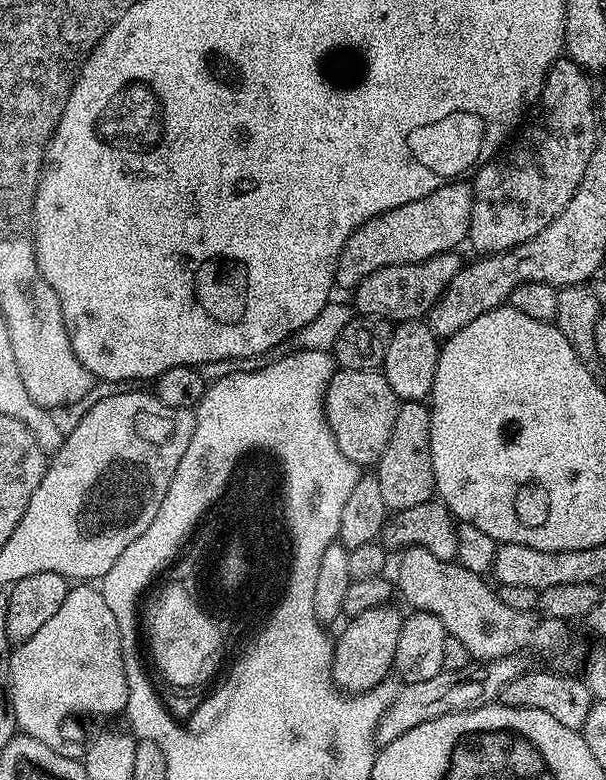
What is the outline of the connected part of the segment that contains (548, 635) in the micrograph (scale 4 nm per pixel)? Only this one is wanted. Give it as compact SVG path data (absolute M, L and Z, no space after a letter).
M406 548L399 553L399 556L400 565L396 568L396 580L394 579L398 596L400 592L401 598L409 604L407 606L409 609L434 614L438 618L438 622L442 622L442 626L448 631L449 636L458 638L458 642L466 645L466 650L470 650L473 661L506 658L517 650L523 650L525 653L533 652L534 655L541 656L548 663L545 665L569 674L575 673L576 667L583 662L584 644L572 637L572 632L568 629L571 627L565 621L540 618L536 624L535 615L510 610L502 602L499 591L491 583L488 585L484 576L466 570L459 562L434 558L434 554L430 554L430 550L425 548Z

